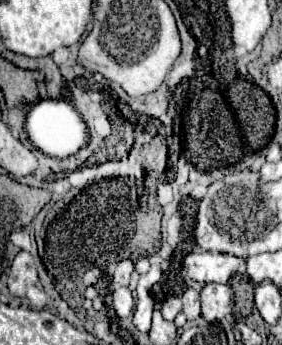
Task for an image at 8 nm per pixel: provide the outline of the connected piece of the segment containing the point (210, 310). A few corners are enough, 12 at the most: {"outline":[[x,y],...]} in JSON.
{"outline":[[205,284],[201,316],[221,320],[233,310],[229,284]]}

